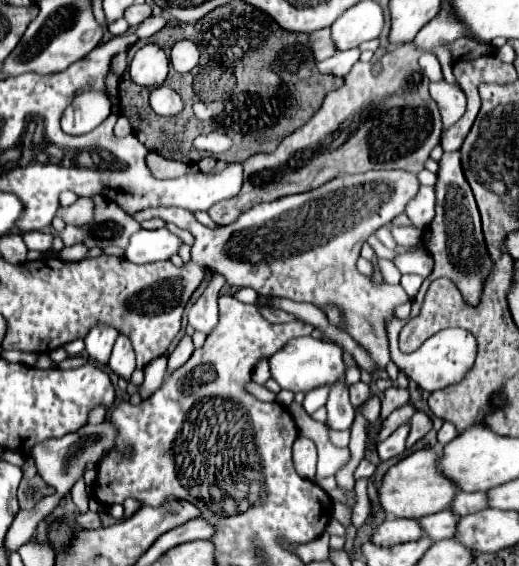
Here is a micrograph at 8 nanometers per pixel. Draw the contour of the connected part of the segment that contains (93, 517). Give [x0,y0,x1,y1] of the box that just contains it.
[75,513,103,529]

